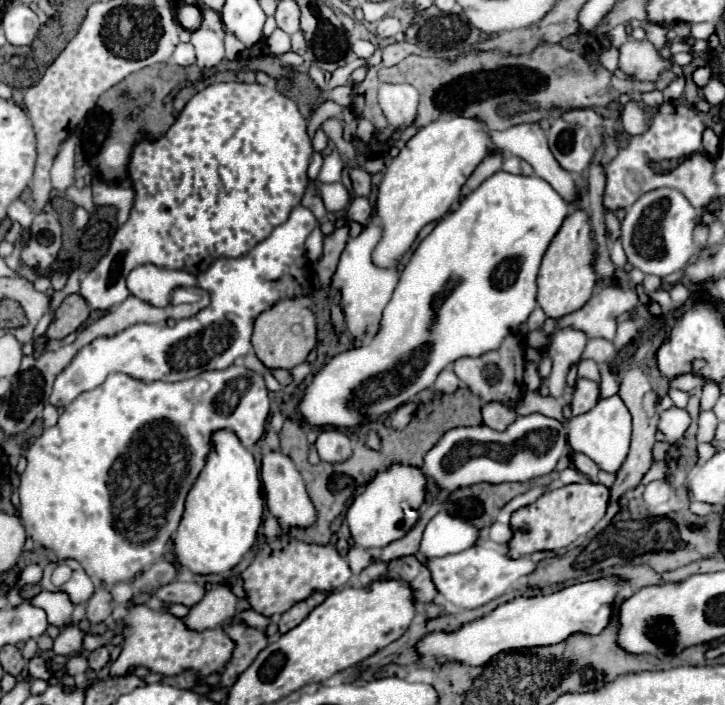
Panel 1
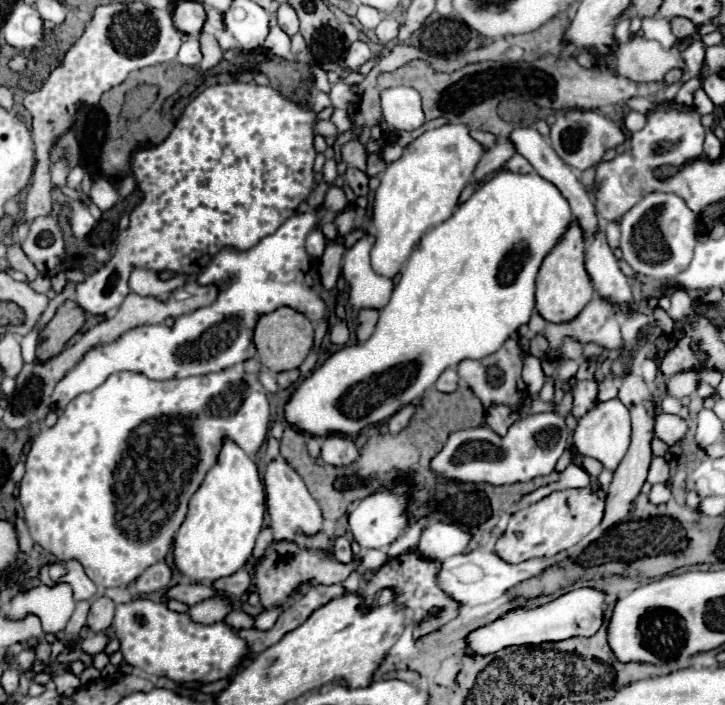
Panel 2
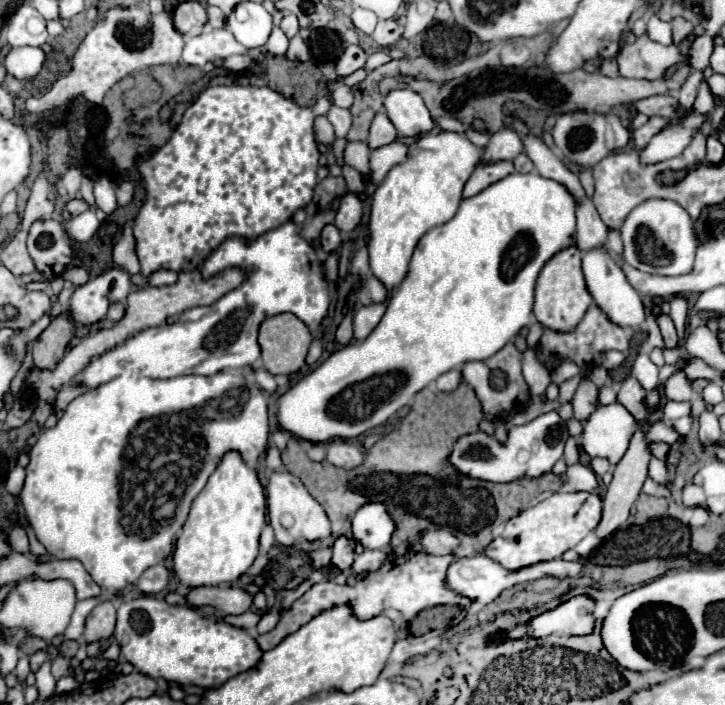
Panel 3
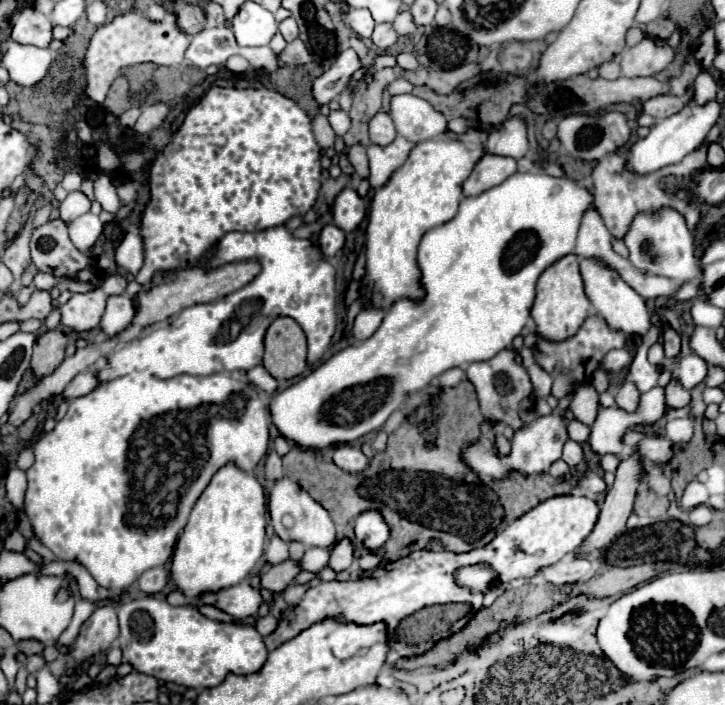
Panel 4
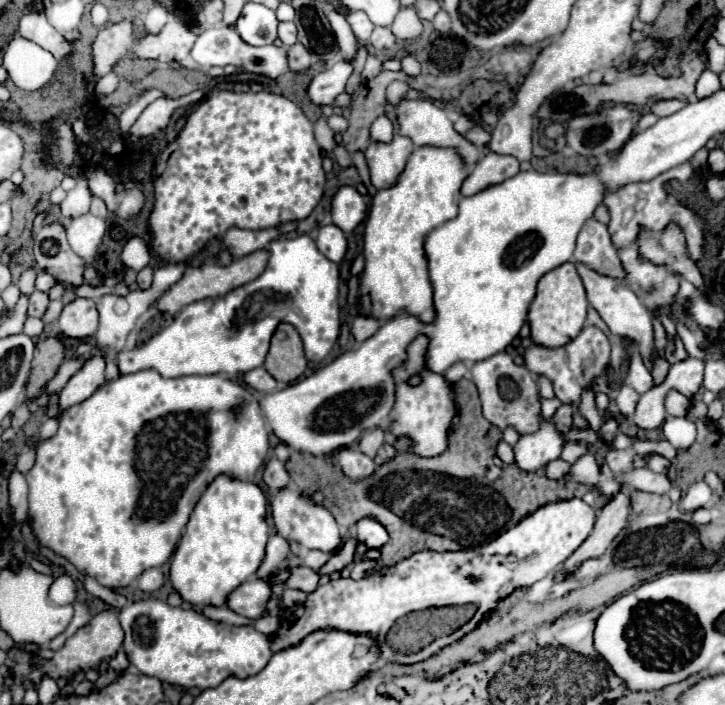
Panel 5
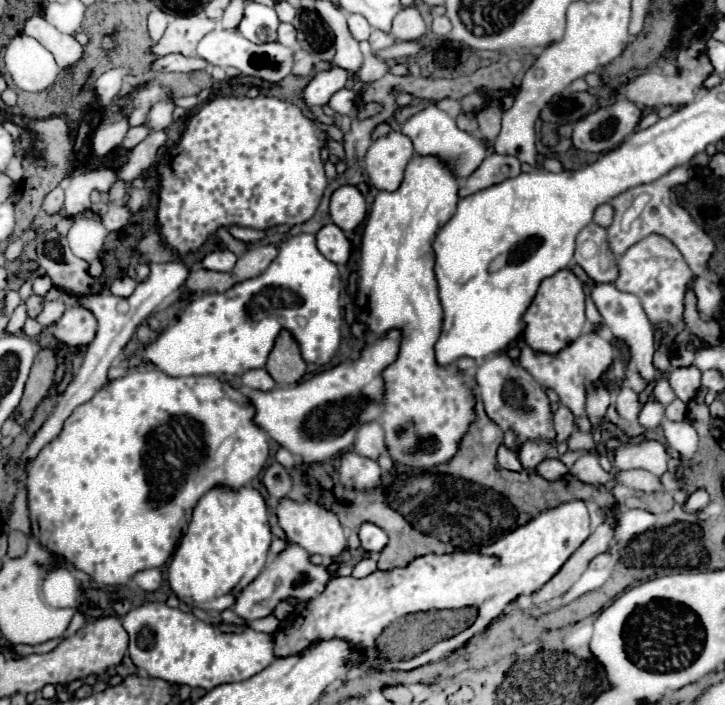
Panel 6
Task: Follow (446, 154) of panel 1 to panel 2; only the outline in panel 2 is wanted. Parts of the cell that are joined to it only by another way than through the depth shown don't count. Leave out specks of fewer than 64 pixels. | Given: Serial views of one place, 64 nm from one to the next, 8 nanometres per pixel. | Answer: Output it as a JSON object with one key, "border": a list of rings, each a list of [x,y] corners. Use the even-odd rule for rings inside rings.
{"border":[[[452,122],[436,130],[426,130],[404,148],[404,156],[398,162],[386,166],[372,206],[376,240],[370,258],[376,274],[394,278],[410,258],[420,236],[454,214],[460,192],[472,180],[474,168],[482,154],[484,148],[470,138],[468,128]]]}

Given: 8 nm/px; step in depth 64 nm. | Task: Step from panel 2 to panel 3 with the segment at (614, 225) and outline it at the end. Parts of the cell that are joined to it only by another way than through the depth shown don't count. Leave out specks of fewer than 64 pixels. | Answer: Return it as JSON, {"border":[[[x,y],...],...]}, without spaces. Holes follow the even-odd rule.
{"border":[[[610,230],[608,234],[608,252],[610,254],[622,254],[622,240],[618,230]]]}

